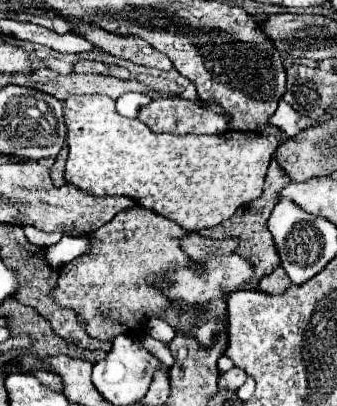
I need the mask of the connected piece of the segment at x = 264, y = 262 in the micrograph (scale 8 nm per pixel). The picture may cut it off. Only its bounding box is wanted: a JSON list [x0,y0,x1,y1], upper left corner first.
[200,154,290,290]

